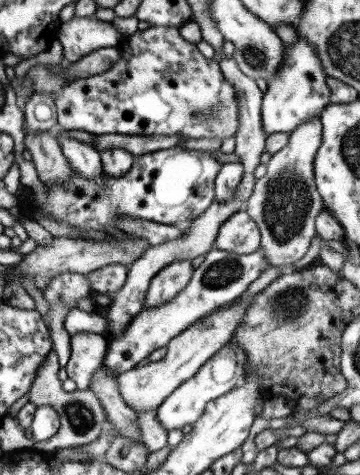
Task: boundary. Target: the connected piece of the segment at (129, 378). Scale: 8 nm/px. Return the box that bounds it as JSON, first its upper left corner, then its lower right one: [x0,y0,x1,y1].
[117,297,253,411]

